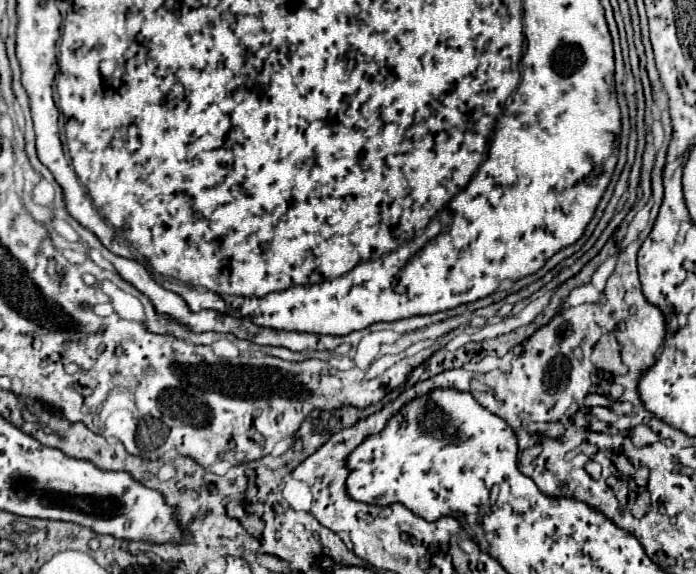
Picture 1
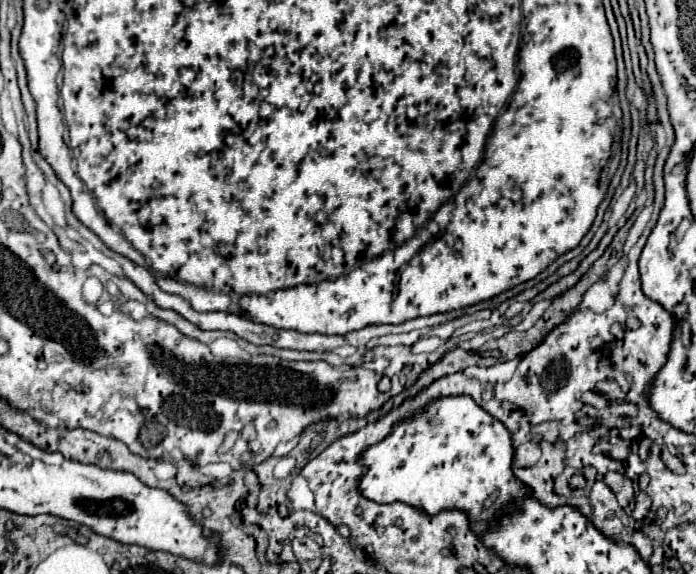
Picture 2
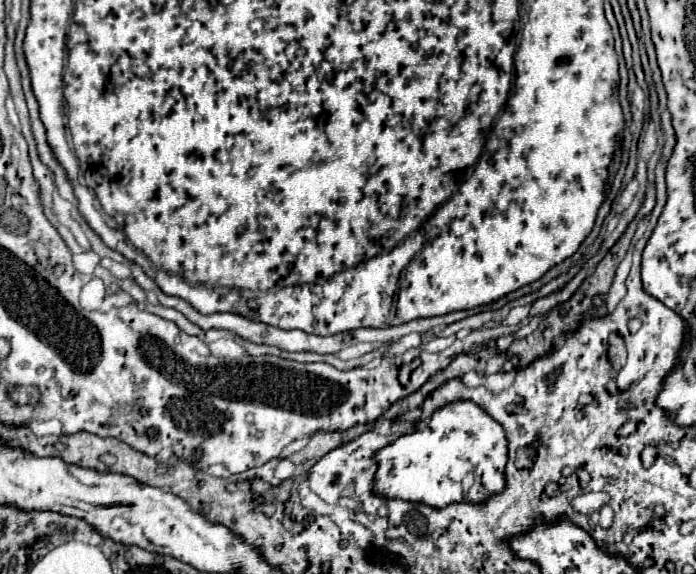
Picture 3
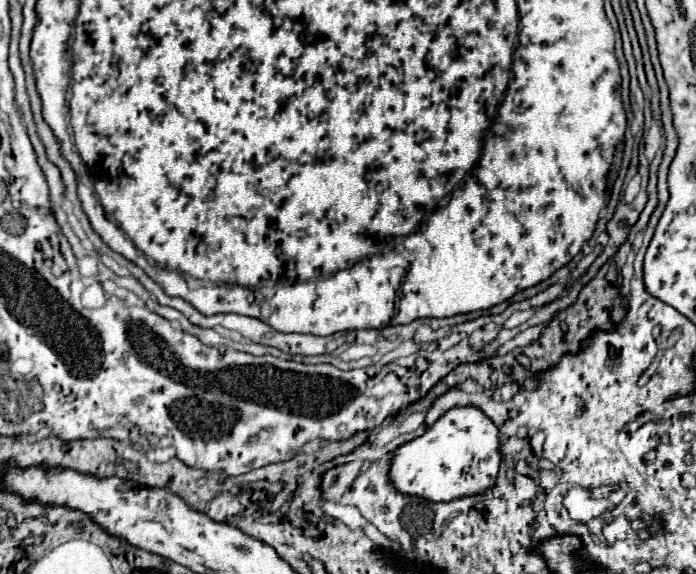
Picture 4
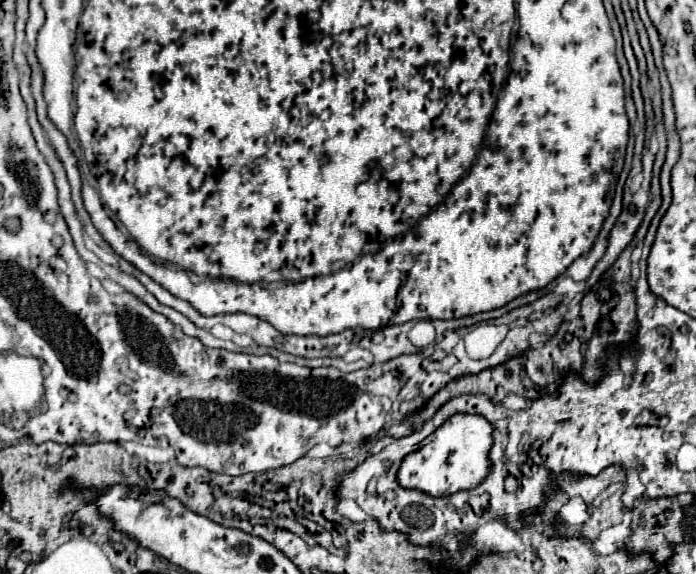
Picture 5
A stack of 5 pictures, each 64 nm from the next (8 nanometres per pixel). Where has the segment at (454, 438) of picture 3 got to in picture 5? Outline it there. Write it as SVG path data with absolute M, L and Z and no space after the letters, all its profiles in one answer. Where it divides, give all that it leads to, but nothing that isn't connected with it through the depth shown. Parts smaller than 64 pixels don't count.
M456 414L448 418L428 440L422 442L422 448L404 458L400 466L398 480L404 488L420 488L430 496L448 496L460 492L462 488L474 488L488 476L488 448L492 446L492 426L482 416Z

